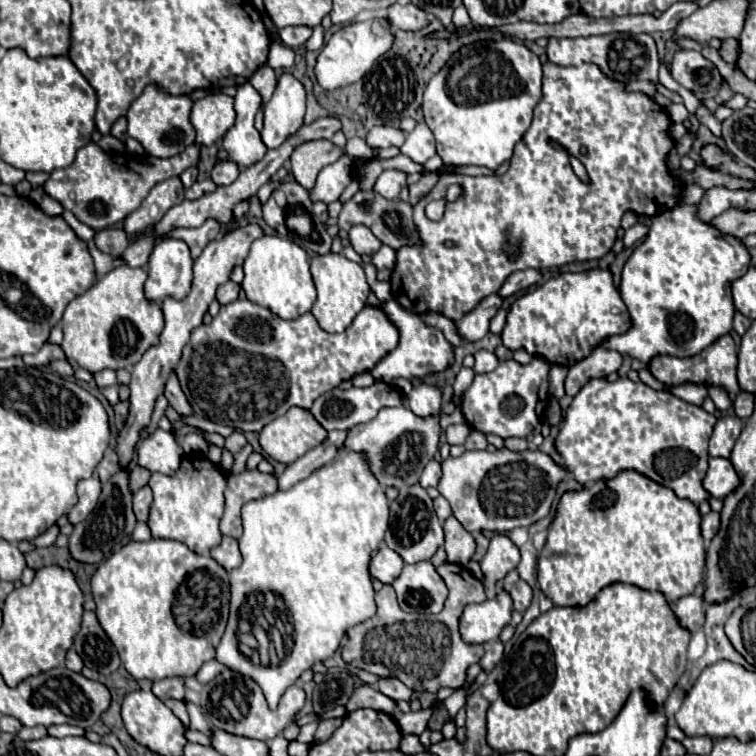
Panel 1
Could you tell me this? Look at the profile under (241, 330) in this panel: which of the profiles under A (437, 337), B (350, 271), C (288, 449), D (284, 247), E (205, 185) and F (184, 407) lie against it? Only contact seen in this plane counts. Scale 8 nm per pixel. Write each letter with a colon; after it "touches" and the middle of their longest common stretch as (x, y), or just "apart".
A: touches (398, 337)
B: touches (334, 332)
C: touches (285, 412)
D: touches (273, 313)
E: apart
F: touches (183, 393)

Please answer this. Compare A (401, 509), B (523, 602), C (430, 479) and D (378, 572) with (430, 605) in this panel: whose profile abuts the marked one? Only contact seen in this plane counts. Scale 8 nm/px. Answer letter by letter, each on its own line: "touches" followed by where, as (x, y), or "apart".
A: touches (417, 562)
B: apart
C: apart
D: touches (398, 574)

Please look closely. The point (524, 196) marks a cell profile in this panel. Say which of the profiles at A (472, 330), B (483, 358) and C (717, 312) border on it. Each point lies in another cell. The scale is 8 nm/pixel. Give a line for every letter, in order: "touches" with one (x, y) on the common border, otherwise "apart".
A: touches (476, 306)
B: apart
C: touches (665, 210)

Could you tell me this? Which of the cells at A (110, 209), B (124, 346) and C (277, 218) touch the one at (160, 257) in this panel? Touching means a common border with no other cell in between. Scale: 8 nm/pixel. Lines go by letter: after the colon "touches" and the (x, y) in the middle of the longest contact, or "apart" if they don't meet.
A: apart
B: touches (143, 289)
C: apart

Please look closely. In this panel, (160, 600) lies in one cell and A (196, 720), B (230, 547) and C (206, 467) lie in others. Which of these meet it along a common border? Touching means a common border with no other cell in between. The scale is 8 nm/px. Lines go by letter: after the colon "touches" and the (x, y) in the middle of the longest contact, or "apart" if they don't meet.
A: apart
B: touches (219, 563)
C: touches (183, 544)

